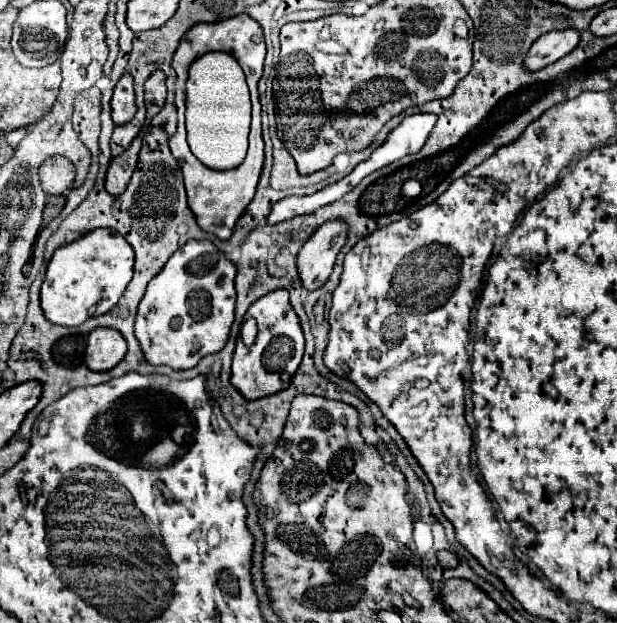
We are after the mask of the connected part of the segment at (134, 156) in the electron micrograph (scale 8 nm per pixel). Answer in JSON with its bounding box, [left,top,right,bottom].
[104,139,142,197]

